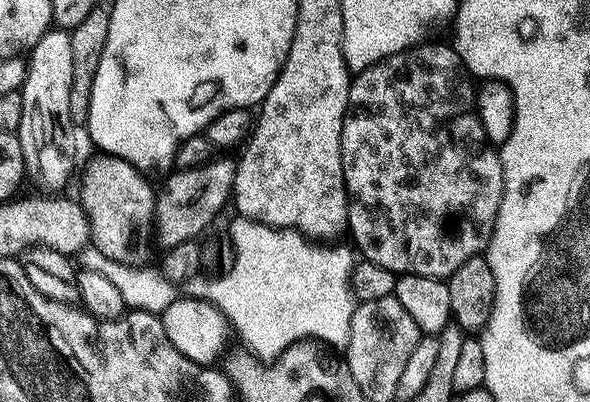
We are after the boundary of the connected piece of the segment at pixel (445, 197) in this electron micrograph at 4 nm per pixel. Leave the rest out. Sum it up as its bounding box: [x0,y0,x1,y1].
[341,42,503,278]

